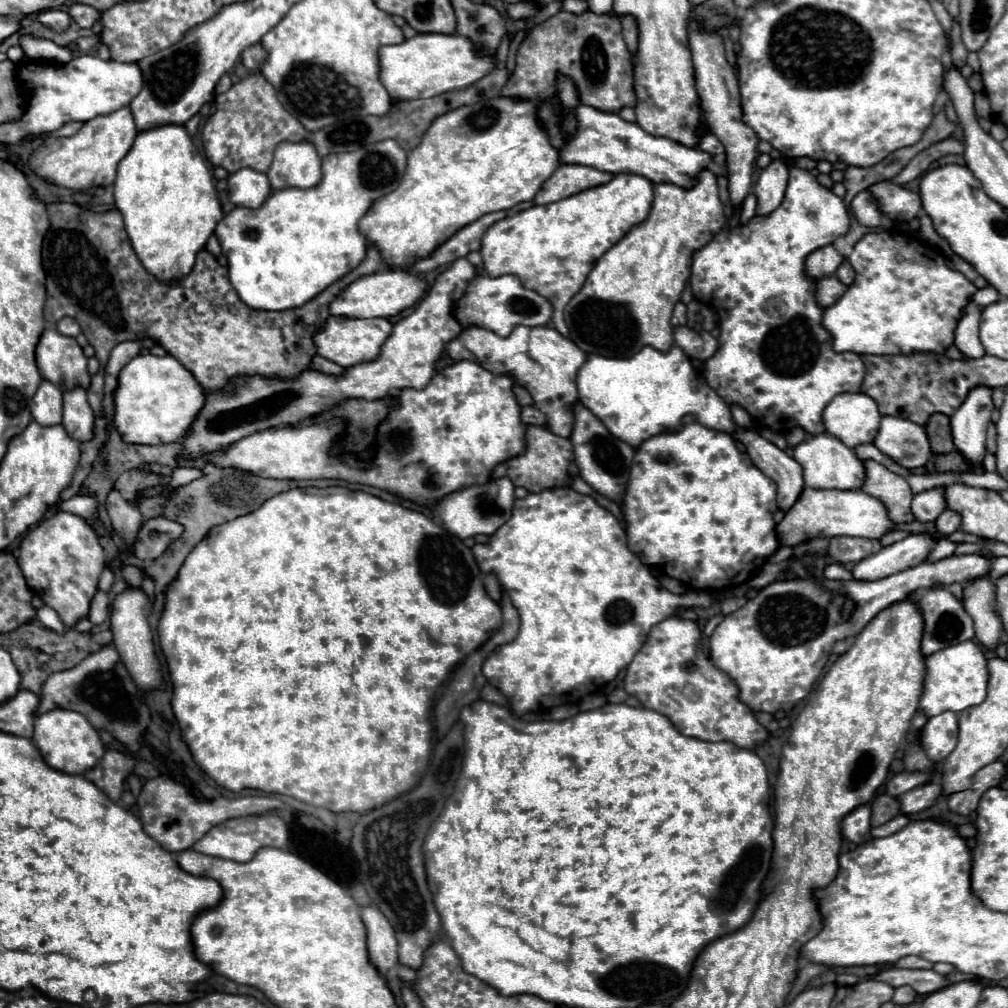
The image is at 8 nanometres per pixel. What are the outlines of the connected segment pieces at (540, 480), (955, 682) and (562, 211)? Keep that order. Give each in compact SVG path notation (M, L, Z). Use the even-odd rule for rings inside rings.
M526 427L526 451L506 459L504 463L498 463L492 471L492 477L510 477L516 487L524 487L532 493L552 489L552 487L564 487L568 483L568 465L572 461L572 441L560 439L558 435L552 435L546 427Z
M964 641L958 645L944 647L930 657L926 657L926 677L920 697L920 711L928 717L940 715L944 711L964 711L968 707L980 705L986 699L988 687L988 667L982 649L974 641Z
M620 173L614 175L614 179L606 185L592 187L588 191L580 191L572 197L560 199L550 205L534 205L526 211L520 211L516 215L504 217L502 221L494 223L482 237L482 261L484 261L484 273L488 277L500 277L500 275L516 275L524 287L544 295L546 299L554 301L554 317L552 325L556 327L558 333L568 337L568 327L564 323L562 311L568 305L568 301L582 289L588 273L592 271L594 263L608 251L612 249L634 225L642 223L648 217L652 205L652 181L640 175L628 175Z

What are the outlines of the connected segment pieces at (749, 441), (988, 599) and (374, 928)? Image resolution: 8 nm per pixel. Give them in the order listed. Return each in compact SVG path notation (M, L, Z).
M752 429L738 431L734 437L744 443L752 463L756 463L756 467L778 485L778 507L788 513L804 491L802 465Z
M976 579L964 589L964 609L974 619L976 637L982 645L994 649L1002 639L1002 623L994 609L992 579Z
M376 905L362 907L362 921L368 931L370 961L378 967L382 975L386 975L392 967L398 965L398 943L394 929Z

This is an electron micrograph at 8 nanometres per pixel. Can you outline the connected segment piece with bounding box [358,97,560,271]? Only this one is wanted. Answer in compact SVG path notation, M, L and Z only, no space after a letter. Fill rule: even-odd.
M494 97L484 103L464 105L448 115L440 115L424 133L418 147L408 153L408 165L402 183L384 199L378 199L360 219L358 229L366 241L376 247L386 267L408 271L416 259L424 259L446 243L460 227L474 223L486 213L506 211L522 201L532 201L542 183L560 165L558 151L550 145L546 131L538 125L538 101L518 101Z

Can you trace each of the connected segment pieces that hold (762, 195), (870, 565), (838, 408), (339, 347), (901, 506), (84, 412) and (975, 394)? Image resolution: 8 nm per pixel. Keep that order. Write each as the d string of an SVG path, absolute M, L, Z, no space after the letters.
M774 159L766 169L762 169L754 193L758 197L756 215L770 215L784 199L786 185L788 185L788 161Z
M910 533L906 539L880 549L878 553L862 559L854 565L854 579L872 581L894 575L908 567L916 567L926 561L928 553L934 549L936 539L930 533Z
M840 393L824 409L824 425L830 435L836 435L846 447L872 443L880 429L880 411L866 393Z
M330 317L324 325L324 331L316 335L318 355L342 365L352 367L358 363L376 361L380 355L382 345L386 343L388 335L392 333L392 323L388 319L348 319L348 317Z
M864 461L866 465L866 483L862 487L864 493L880 499L894 523L912 523L912 491L910 485L896 473L888 471L884 465L876 461Z
M76 387L72 391L64 391L64 429L66 433L84 443L94 439L94 411L86 401L86 391Z
M976 385L966 395L964 403L952 415L952 437L958 451L970 463L980 463L986 447L986 429L994 411L992 401L992 387Z

